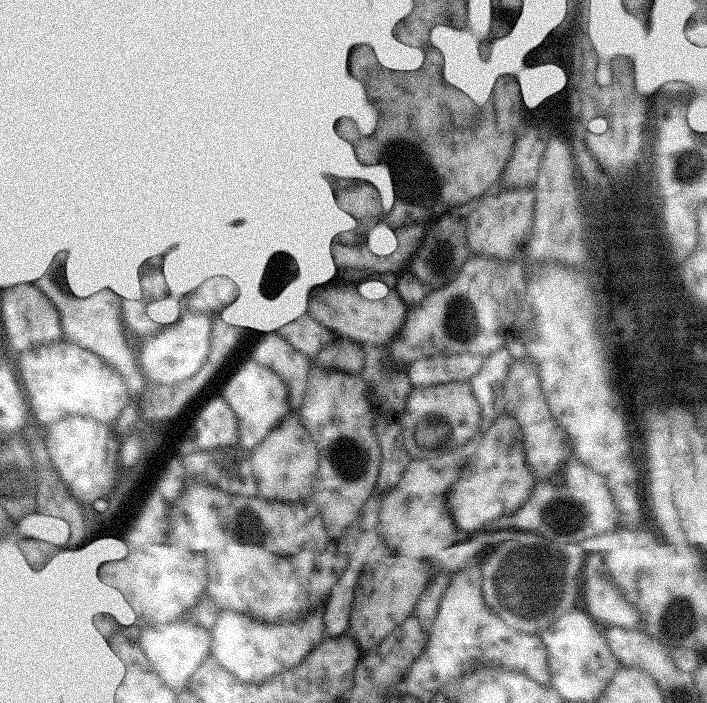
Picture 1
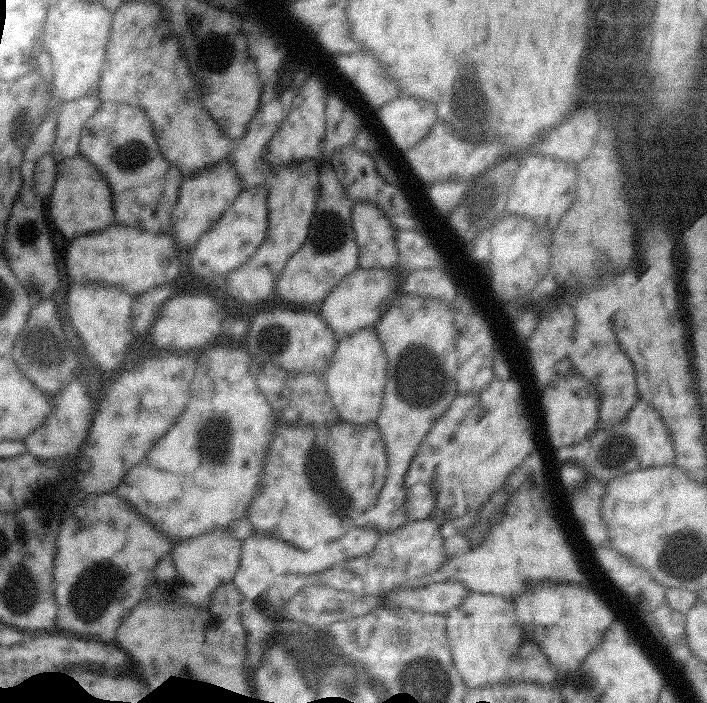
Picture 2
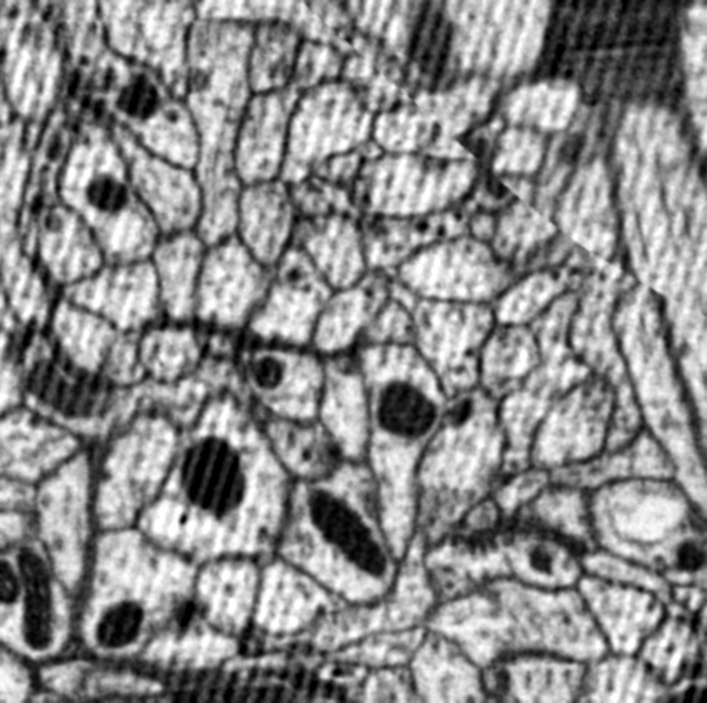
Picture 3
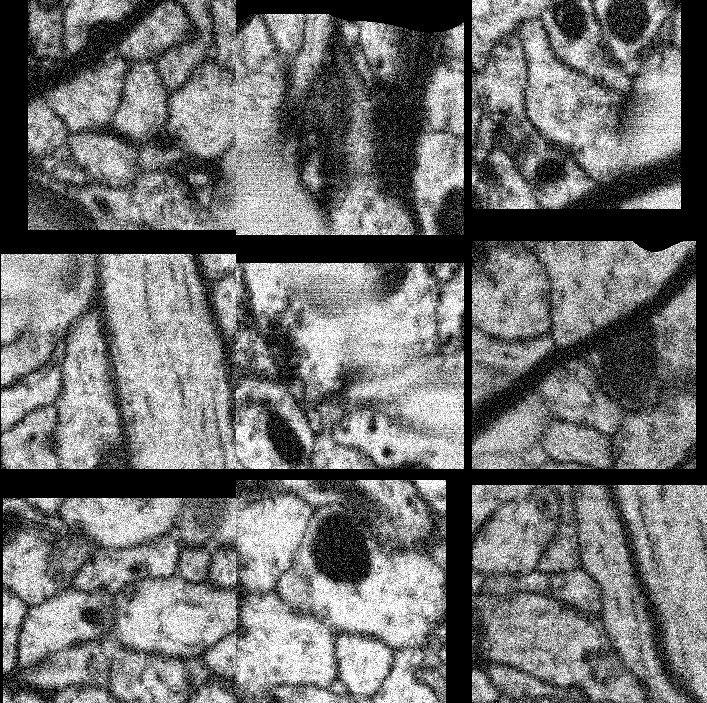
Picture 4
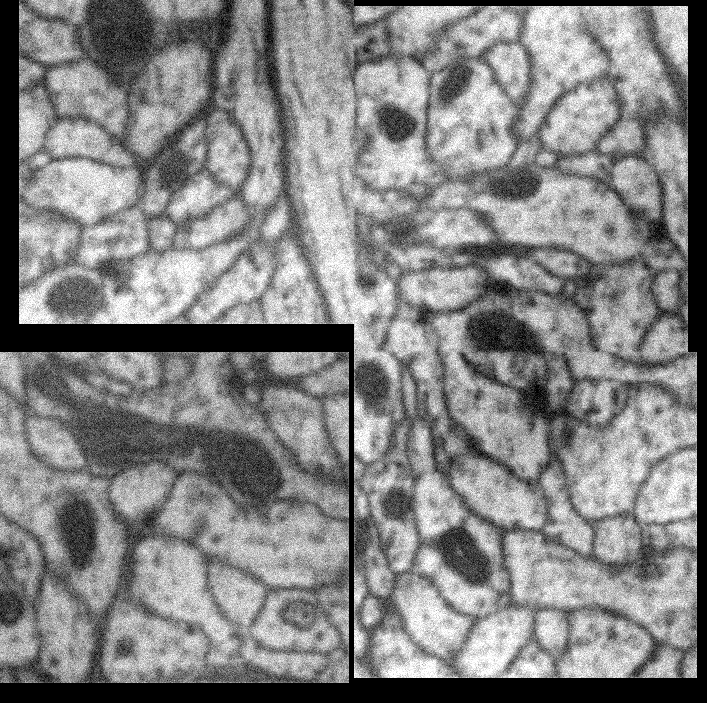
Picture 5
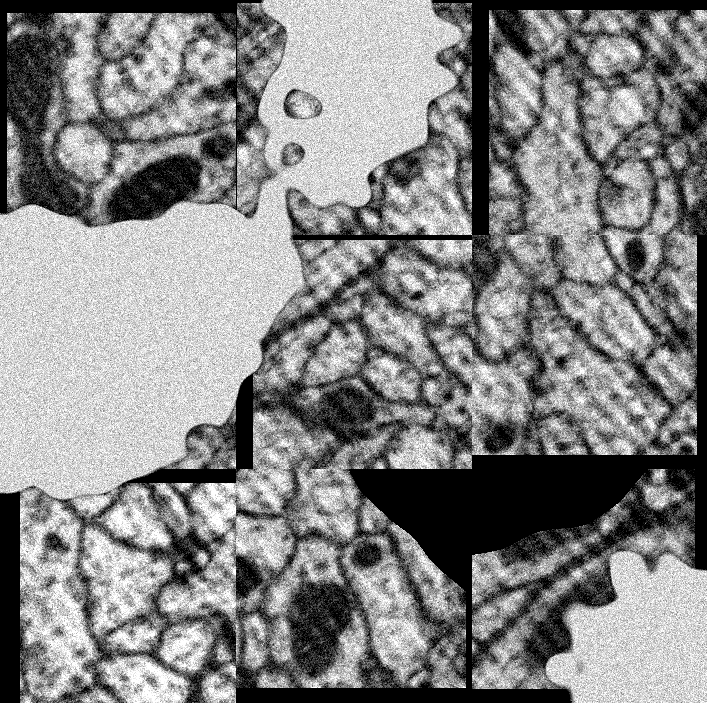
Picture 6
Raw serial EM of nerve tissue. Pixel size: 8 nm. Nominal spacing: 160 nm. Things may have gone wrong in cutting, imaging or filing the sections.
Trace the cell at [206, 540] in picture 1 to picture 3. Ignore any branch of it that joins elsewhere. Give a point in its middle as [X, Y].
[336, 536]

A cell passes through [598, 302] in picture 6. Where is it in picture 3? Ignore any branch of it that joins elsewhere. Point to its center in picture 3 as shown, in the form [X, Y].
[329, 121]

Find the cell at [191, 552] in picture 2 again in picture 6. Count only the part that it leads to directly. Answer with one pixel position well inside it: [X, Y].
[129, 23]

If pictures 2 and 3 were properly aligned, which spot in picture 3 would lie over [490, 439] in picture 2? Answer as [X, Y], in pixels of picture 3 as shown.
[449, 491]

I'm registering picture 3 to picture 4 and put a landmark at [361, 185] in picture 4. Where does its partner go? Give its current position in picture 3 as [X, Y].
[628, 51]

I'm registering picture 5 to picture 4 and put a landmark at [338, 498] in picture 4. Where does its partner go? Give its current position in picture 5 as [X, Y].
[203, 456]

